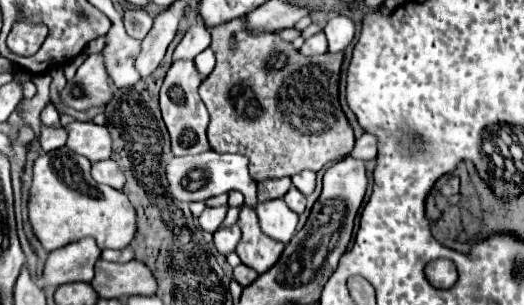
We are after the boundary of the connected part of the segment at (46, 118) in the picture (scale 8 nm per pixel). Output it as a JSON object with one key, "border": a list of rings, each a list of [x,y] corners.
{"border":[[[52,103],[42,109],[42,123],[48,127],[60,127],[60,115]]]}

